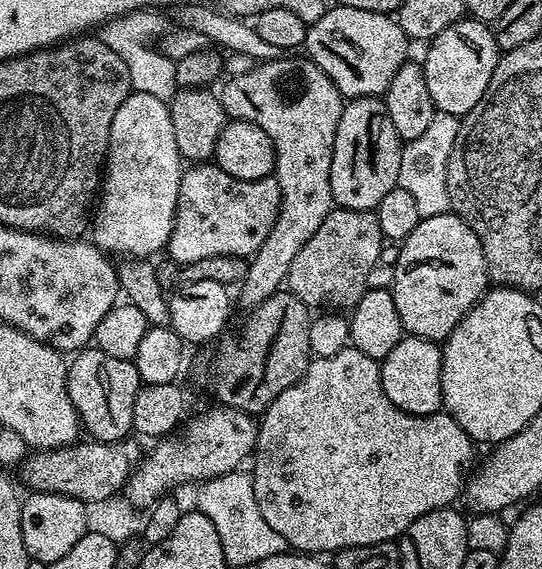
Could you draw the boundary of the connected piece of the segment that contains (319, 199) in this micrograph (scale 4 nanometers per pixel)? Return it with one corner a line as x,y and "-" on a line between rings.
284,55
274,61
254,64
247,75
228,78
224,83
226,85
219,89
219,96
226,114
238,121
255,123
255,127
262,129
267,139
271,139
275,151
272,176
277,178
281,192
281,210
275,219
275,227
271,227
271,235
267,235
263,247
259,247
248,258
245,277
239,284
242,310
248,311
275,295
286,284
291,261
335,208
331,195
331,155
335,147
335,131
339,127
343,98
335,83
331,83
321,68
305,55

